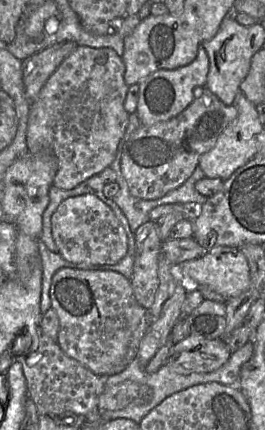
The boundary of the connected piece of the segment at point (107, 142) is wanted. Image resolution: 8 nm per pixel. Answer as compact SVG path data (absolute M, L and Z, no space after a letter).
M79 45L52 73L31 105L27 148L33 155L51 152L56 157L58 165L53 179L55 187L73 189L88 178L99 175L114 161L129 121L129 113L124 108L129 86L125 83L124 74L125 64L113 49Z

